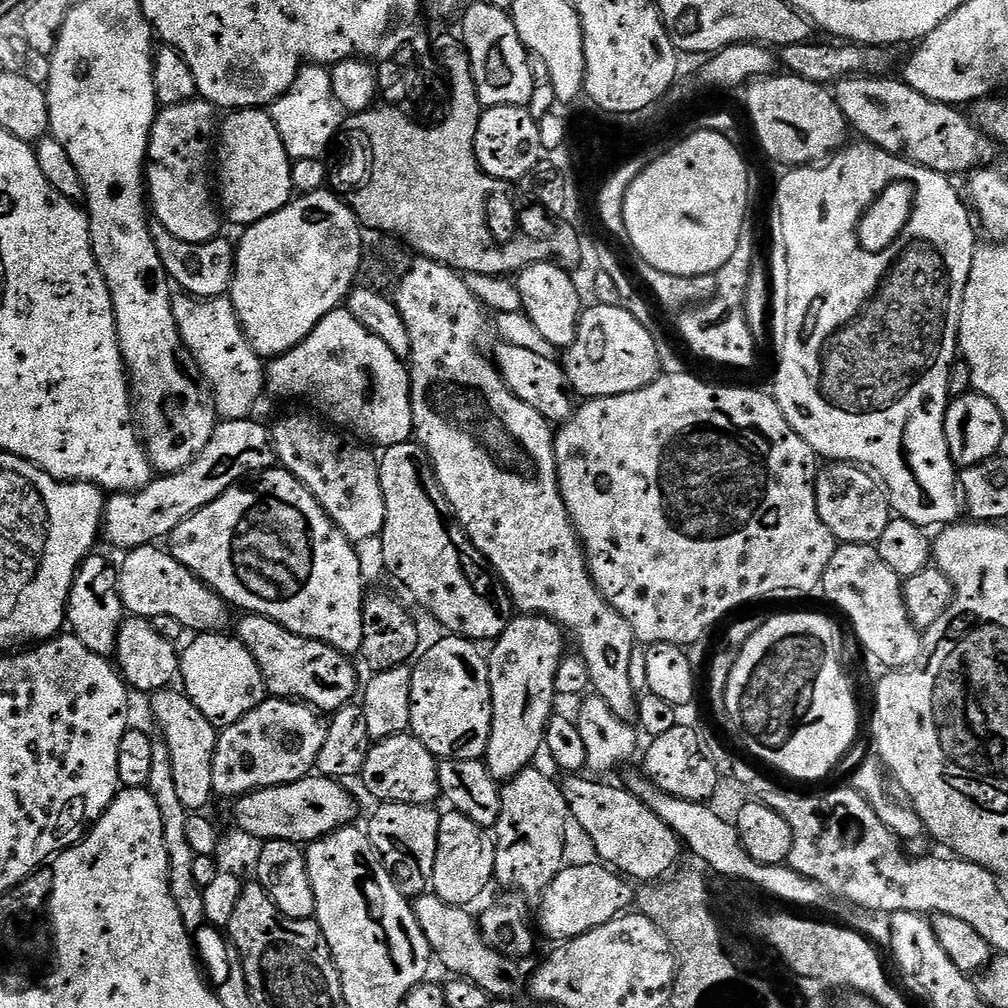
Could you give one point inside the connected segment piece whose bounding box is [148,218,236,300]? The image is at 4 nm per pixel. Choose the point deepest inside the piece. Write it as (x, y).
(202, 270)

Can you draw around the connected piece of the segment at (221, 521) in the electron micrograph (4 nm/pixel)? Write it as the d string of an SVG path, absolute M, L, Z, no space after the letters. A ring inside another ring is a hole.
M267 468L226 489L217 500L183 520L173 530L170 543L172 557L210 585L233 609L256 612L278 622L287 632L329 644L339 652L359 653L366 591L357 545L342 534L302 481L285 468Z

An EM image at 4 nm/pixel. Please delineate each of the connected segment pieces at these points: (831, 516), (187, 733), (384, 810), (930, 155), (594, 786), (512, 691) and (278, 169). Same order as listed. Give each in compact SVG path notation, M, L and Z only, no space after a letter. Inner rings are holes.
M828 462L816 474L816 501L822 522L840 544L875 545L890 519L888 493L869 469L847 462Z
M169 686L153 695L152 716L160 723L159 735L170 754L170 762L174 770L174 790L178 790L178 802L187 808L189 813L196 814L214 800L212 787L214 774L212 773L212 751L216 748L218 735L217 725L209 722L194 706L194 702L183 691Z
M381 803L380 808L366 824L366 831L374 850L383 860L392 879L400 885L400 891L415 898L431 885L434 874L434 858L441 813L427 804Z
M846 76L834 85L842 114L867 143L947 176L969 173L981 165L980 159L991 154L993 141L969 117L967 120L959 107L940 104L915 92L903 79L892 79Z
M567 775L559 785L563 798L567 802L571 819L586 832L592 840L597 856L603 863L610 865L619 873L638 879L639 882L654 882L662 877L676 862L682 853L682 843L672 830L648 806L641 802L636 795L632 795L622 786L612 786L594 780L586 780L583 775Z
M516 614L502 635L491 645L492 653L487 653L488 677L492 691L492 733L482 760L497 782L507 782L523 768L529 767L535 761L532 759L545 747L545 732L548 720L554 715L554 701L558 695L556 675L560 669L560 661L566 655L564 640L566 641L566 633L555 620L546 616Z
M242 108L225 116L218 128L218 200L227 219L229 216L239 226L257 224L293 199L293 160L267 111Z

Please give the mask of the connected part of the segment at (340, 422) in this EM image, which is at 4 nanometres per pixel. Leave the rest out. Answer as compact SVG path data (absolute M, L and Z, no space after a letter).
M344 306L326 314L326 318L322 318L322 322L318 322L311 334L298 342L298 346L267 361L266 392L280 400L309 400L312 404L320 404L321 410L329 416L327 419L337 429L347 430L361 441L380 444L381 449L407 444L414 436L412 382L405 361L397 358L394 350L382 342L382 338L370 334L370 330L366 330L366 326L362 326L362 322L351 316Z

